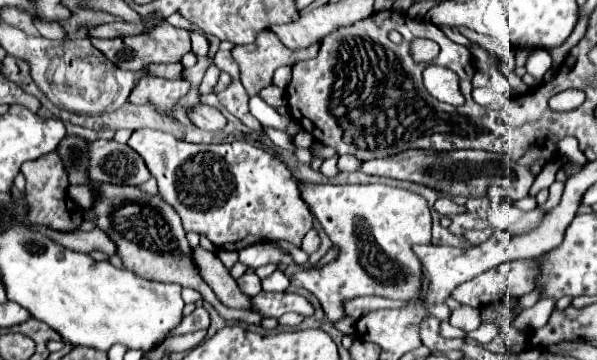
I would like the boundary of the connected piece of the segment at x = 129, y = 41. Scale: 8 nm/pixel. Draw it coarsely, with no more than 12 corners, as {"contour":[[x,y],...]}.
{"contour":[[160,22],[150,32],[90,38],[122,70],[180,62],[190,48],[184,28]]}

